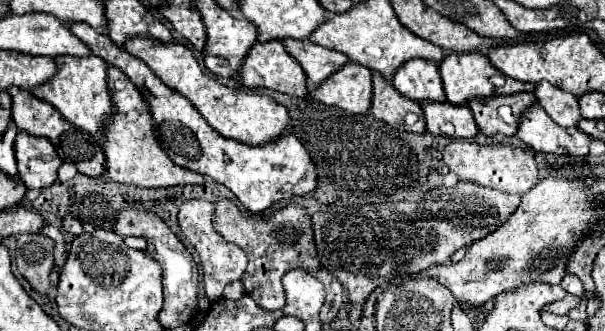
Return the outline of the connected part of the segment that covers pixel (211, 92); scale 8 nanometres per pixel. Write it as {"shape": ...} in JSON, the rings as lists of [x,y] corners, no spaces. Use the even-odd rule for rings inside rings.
{"shape":[[[137,38],[137,40],[131,40],[129,44],[125,44],[125,50],[129,54],[137,56],[139,60],[143,60],[163,80],[163,84],[171,86],[173,90],[177,90],[179,94],[189,98],[195,104],[195,108],[201,112],[201,116],[209,122],[209,126],[213,130],[217,130],[221,136],[233,138],[237,142],[245,142],[249,146],[263,146],[263,144],[275,142],[287,134],[289,124],[291,124],[291,116],[289,116],[287,108],[283,108],[281,104],[277,104],[273,98],[269,98],[265,94],[239,92],[239,90],[233,90],[233,88],[209,78],[207,74],[203,74],[197,58],[193,56],[193,52],[187,46],[177,44],[177,42],[161,44],[157,40]]]}

